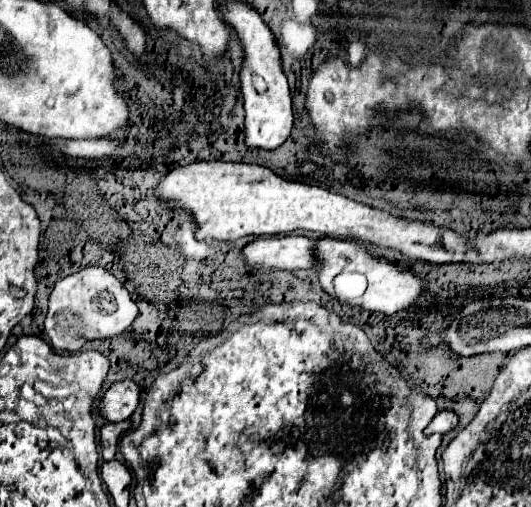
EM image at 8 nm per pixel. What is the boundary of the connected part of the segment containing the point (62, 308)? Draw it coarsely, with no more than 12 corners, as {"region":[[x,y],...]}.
{"region":[[89,266],[55,284],[53,348],[121,336],[139,308],[123,282]]}

